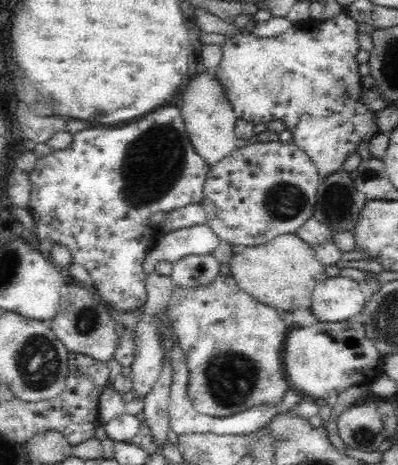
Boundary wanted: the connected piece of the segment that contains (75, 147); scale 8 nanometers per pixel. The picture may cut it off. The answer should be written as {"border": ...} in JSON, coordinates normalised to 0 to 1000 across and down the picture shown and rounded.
{"border":[[[399,230],[384,243],[374,243],[364,252],[349,252],[344,260],[329,260],[329,265],[304,269],[304,273],[224,273],[193,282],[181,290],[178,316],[168,316],[168,320],[131,320],[121,333],[103,342],[90,342],[88,363],[68,374],[80,396],[75,439],[68,449],[85,471],[80,482],[90,488],[90,503],[103,514],[118,514],[133,518],[136,525],[143,523],[166,531],[176,540],[183,561],[209,572],[224,585],[234,609],[231,624],[296,680],[304,673],[327,671],[339,662],[354,662],[369,643],[362,611],[364,585],[357,570],[364,548],[374,544],[384,518],[399,510],[402,501],[394,497],[394,484],[384,486],[374,480],[374,467],[384,458],[394,458],[394,454],[422,456],[475,439],[505,439],[525,366],[525,355],[510,348],[510,340],[490,327],[490,318],[480,312],[480,301],[465,277],[450,230]]]}

